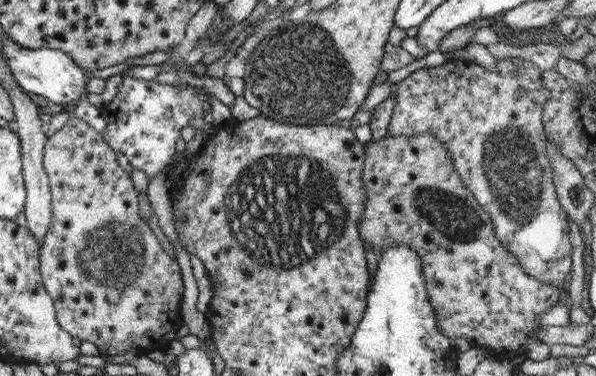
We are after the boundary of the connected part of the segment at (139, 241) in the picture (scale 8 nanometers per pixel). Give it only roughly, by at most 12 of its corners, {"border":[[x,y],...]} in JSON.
{"border":[[100,133],[45,141],[40,276],[101,357],[181,326],[181,269]]}

